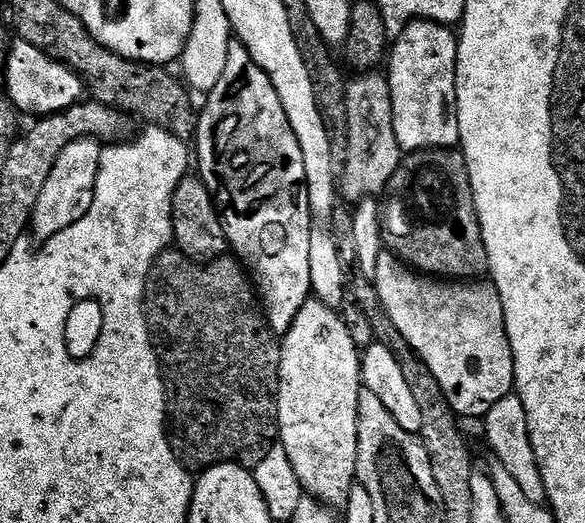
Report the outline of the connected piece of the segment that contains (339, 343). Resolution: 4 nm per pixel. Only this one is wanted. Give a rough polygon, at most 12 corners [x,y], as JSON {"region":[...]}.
{"region":[[308,299],[282,334],[275,412],[304,494],[357,481],[361,351]]}

